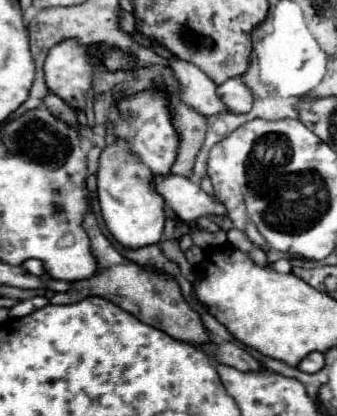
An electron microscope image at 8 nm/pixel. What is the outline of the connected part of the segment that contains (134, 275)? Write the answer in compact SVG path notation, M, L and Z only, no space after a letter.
M88 211L88 215L84 217L82 227L86 229L86 233L90 237L90 251L98 261L98 269L96 269L96 273L92 277L82 279L82 281L74 281L68 291L56 293L50 299L50 303L66 305L66 303L82 301L82 299L92 297L92 295L100 295L100 297L110 299L112 303L116 303L124 311L134 313L134 317L138 317L142 323L152 325L156 329L162 329L164 333L168 333L170 337L178 339L178 341L198 345L198 347L212 343L212 337L206 331L200 315L188 305L188 301L182 295L182 289L180 289L178 281L172 275L160 271L156 267L146 269L146 267L122 257L112 247L112 243L102 235L102 231L98 229L98 223L96 223L96 217L94 217L92 211Z

